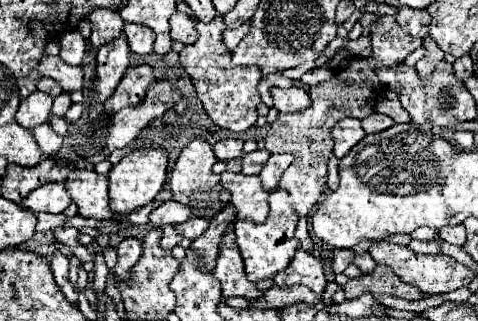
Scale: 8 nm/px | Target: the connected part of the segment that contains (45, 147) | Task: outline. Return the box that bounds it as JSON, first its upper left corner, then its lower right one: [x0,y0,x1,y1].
[33,123,63,157]

